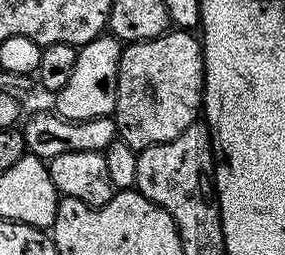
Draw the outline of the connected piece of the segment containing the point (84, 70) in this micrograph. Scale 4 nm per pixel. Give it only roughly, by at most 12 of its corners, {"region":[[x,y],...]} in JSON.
{"region":[[123,46],[78,47],[54,113],[70,122],[114,115]]}

